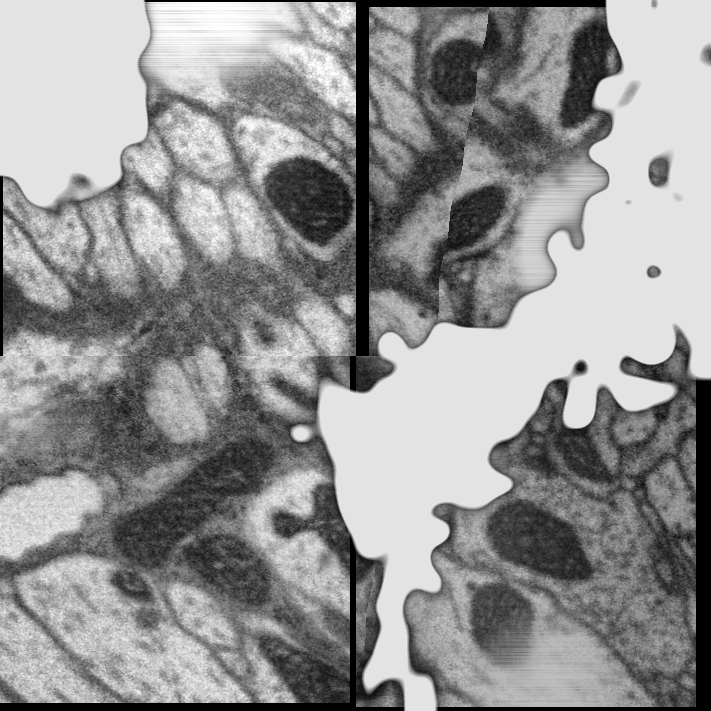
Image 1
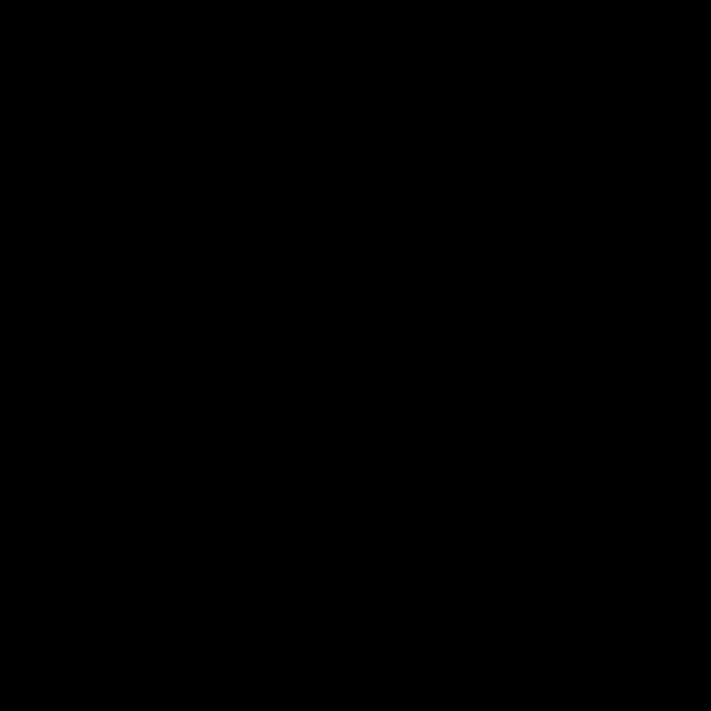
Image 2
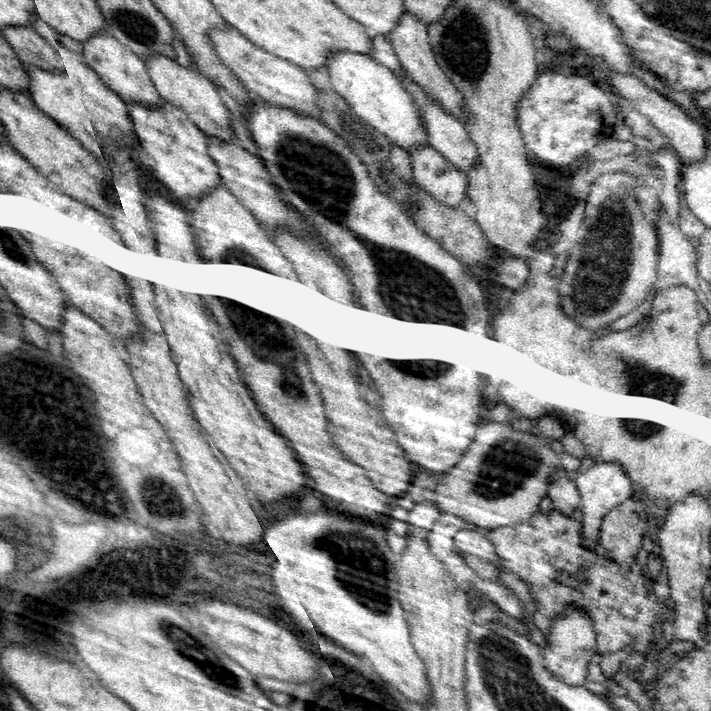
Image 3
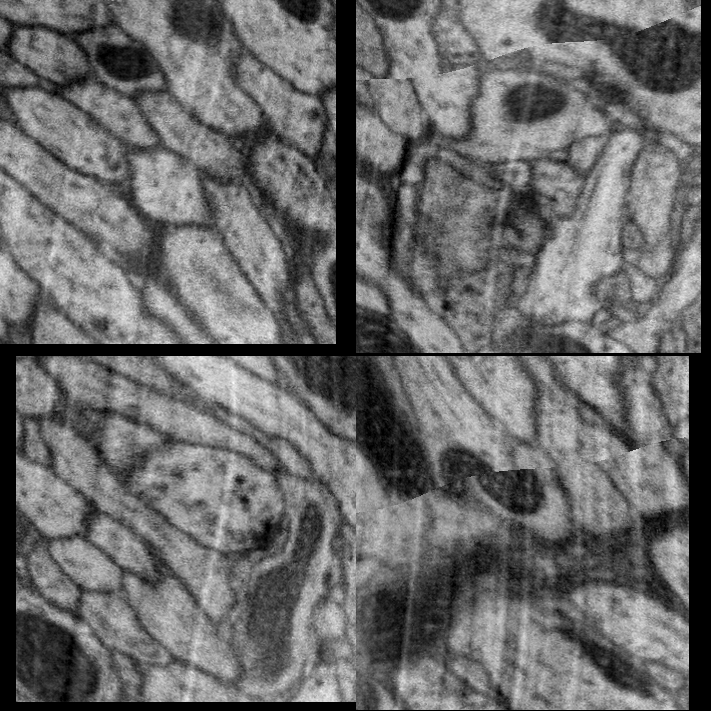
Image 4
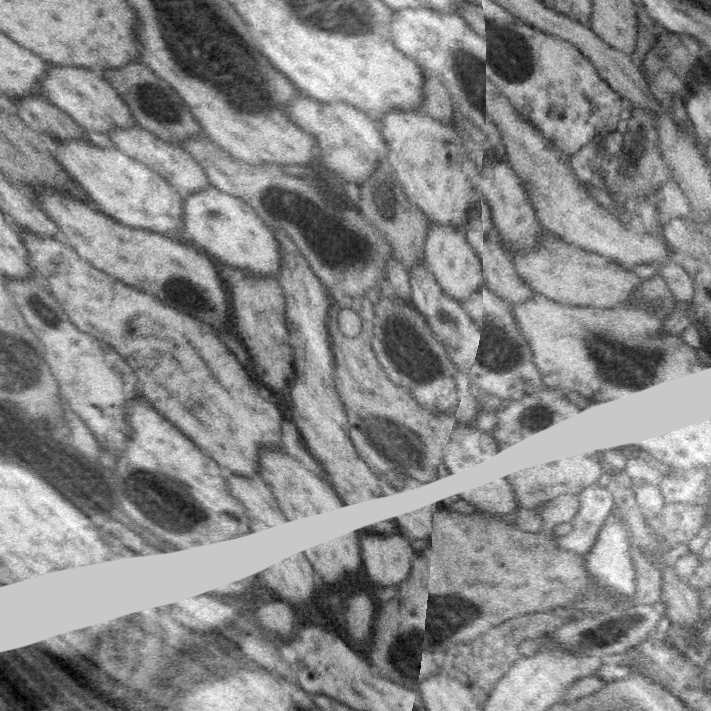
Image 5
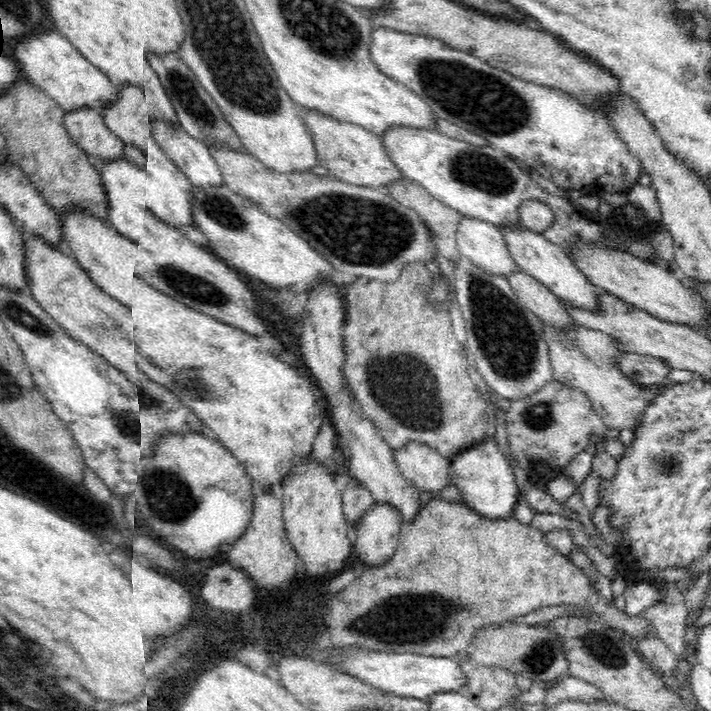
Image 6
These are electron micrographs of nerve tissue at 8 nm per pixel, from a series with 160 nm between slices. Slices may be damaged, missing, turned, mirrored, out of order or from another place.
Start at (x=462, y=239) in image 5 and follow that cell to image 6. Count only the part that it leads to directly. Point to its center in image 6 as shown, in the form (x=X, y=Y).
(x=481, y=243)

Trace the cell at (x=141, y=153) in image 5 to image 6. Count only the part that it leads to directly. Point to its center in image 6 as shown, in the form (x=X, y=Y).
(x=195, y=160)

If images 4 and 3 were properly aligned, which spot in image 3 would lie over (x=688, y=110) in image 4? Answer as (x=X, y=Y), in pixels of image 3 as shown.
(x=652, y=461)

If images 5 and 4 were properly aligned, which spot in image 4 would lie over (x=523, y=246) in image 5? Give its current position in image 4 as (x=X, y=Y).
(x=176, y=633)

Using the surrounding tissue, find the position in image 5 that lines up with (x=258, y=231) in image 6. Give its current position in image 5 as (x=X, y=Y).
(x=256, y=237)

